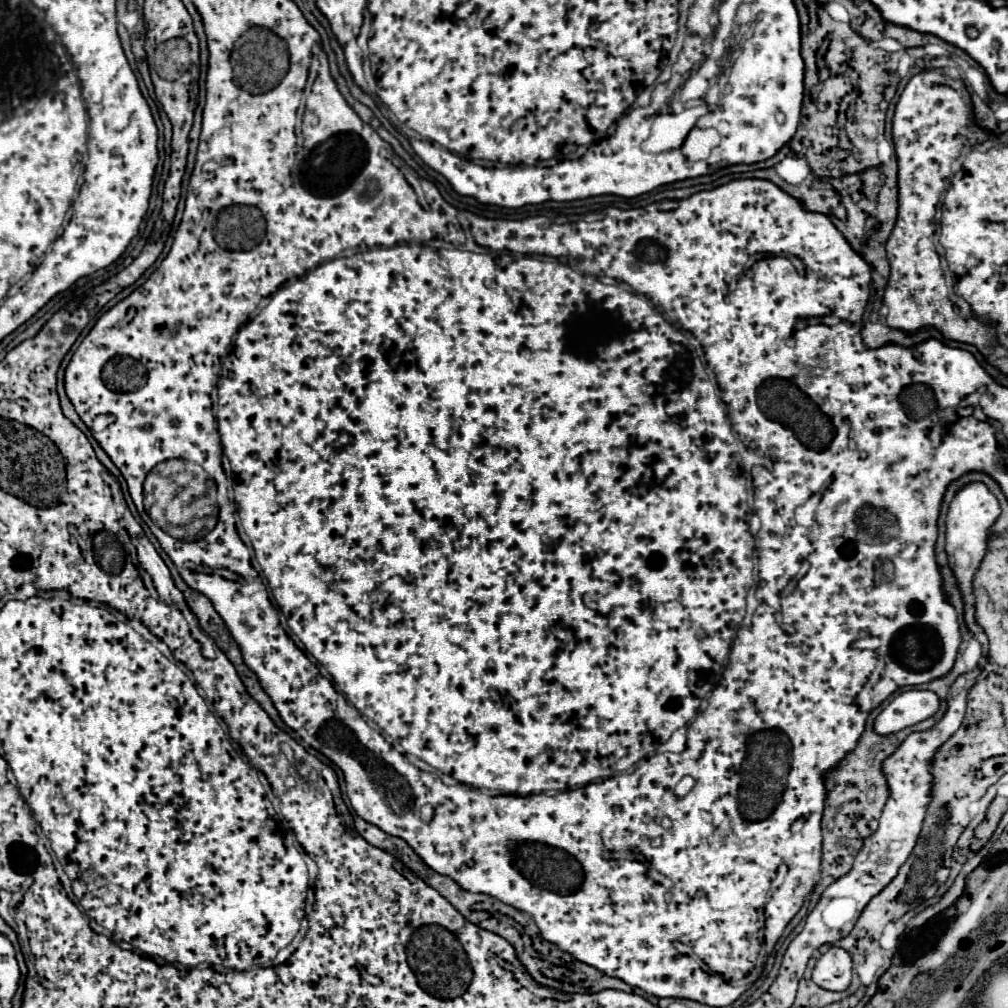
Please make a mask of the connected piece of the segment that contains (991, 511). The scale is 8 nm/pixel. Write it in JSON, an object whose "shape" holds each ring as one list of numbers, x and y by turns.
{"shape":[[967,483,963,489,959,489,949,505,949,513,947,513,947,531,945,531,945,551,947,551,947,559,949,559,949,567,955,575,955,581,959,585,961,597,963,597,963,611,965,611,965,623,971,631,971,635,983,645,983,649,987,651,987,635,983,633,983,629,977,625,975,621,975,597,971,593,971,577,975,577,975,569,979,567,979,561,983,559,983,553,987,553,987,529,991,527,991,521,995,521,995,517,999,517,1001,507,999,501,995,499,995,495,987,489,985,483]]}

